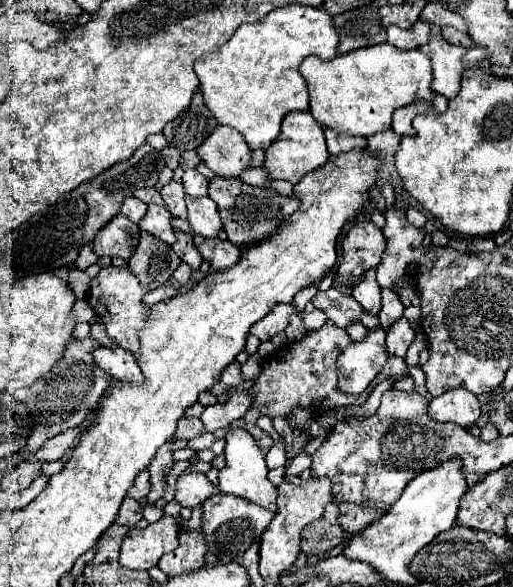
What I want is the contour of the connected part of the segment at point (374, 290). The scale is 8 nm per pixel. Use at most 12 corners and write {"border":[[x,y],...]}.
{"border":[[367,270],[353,288],[365,312],[377,316],[381,288],[375,270]]}

